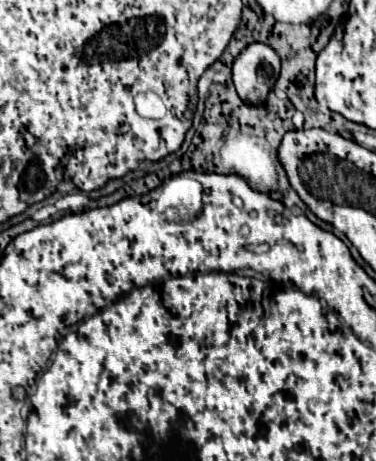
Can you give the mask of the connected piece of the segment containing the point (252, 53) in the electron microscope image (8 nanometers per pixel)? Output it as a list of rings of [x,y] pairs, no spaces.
[[[268,44],[248,46],[232,66],[232,80],[238,96],[252,106],[266,102],[268,92],[280,76],[280,58]]]

